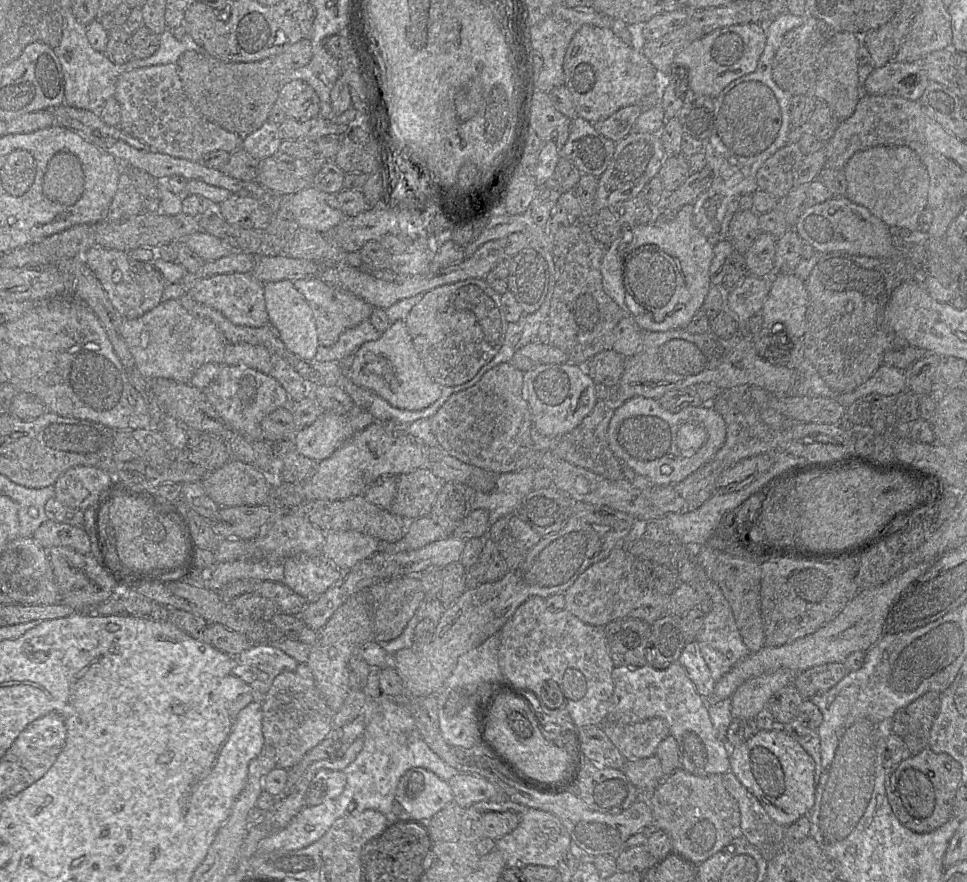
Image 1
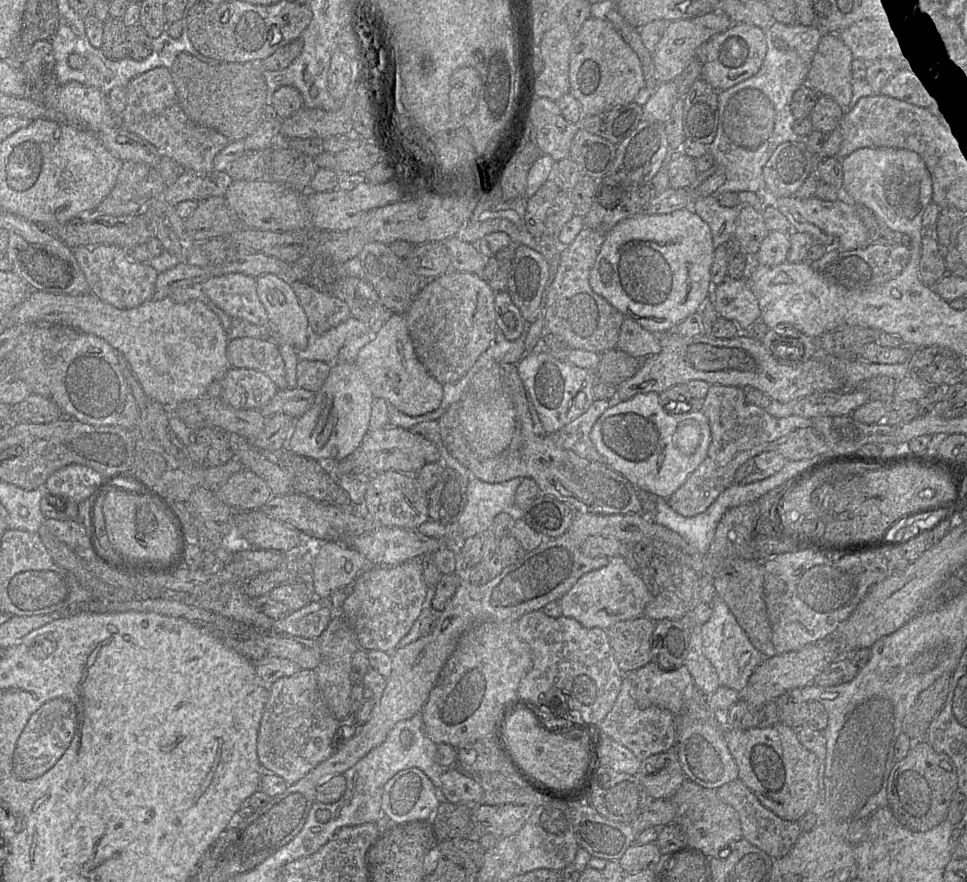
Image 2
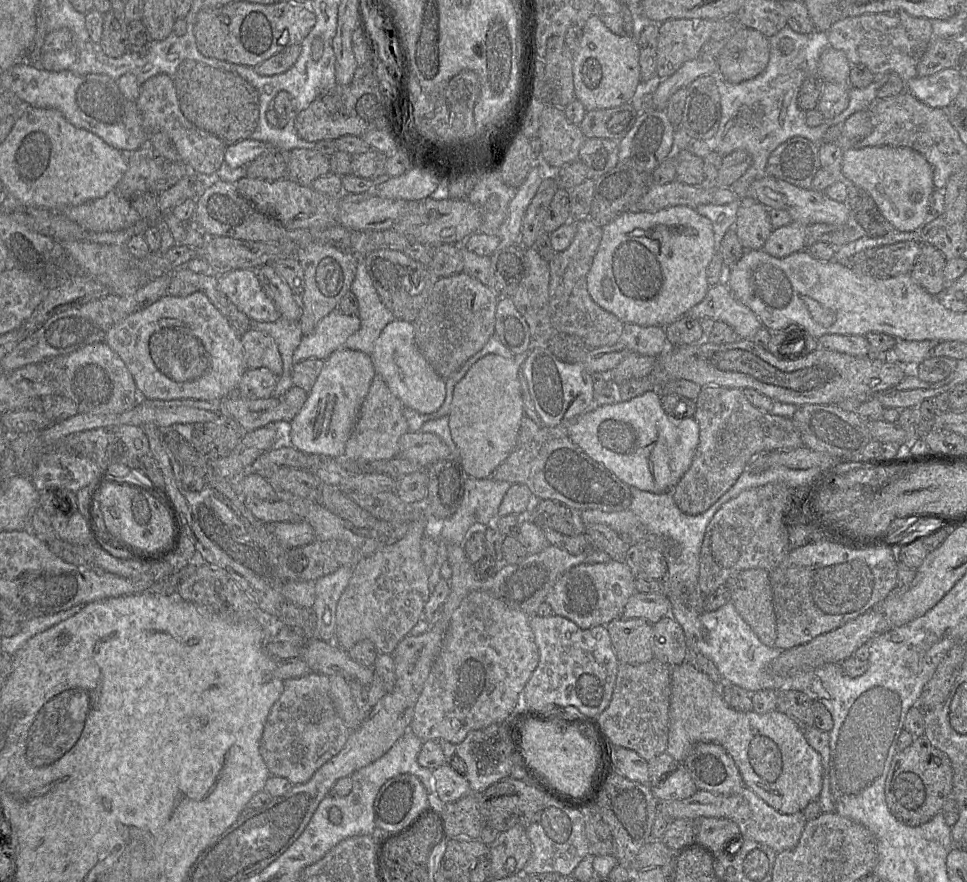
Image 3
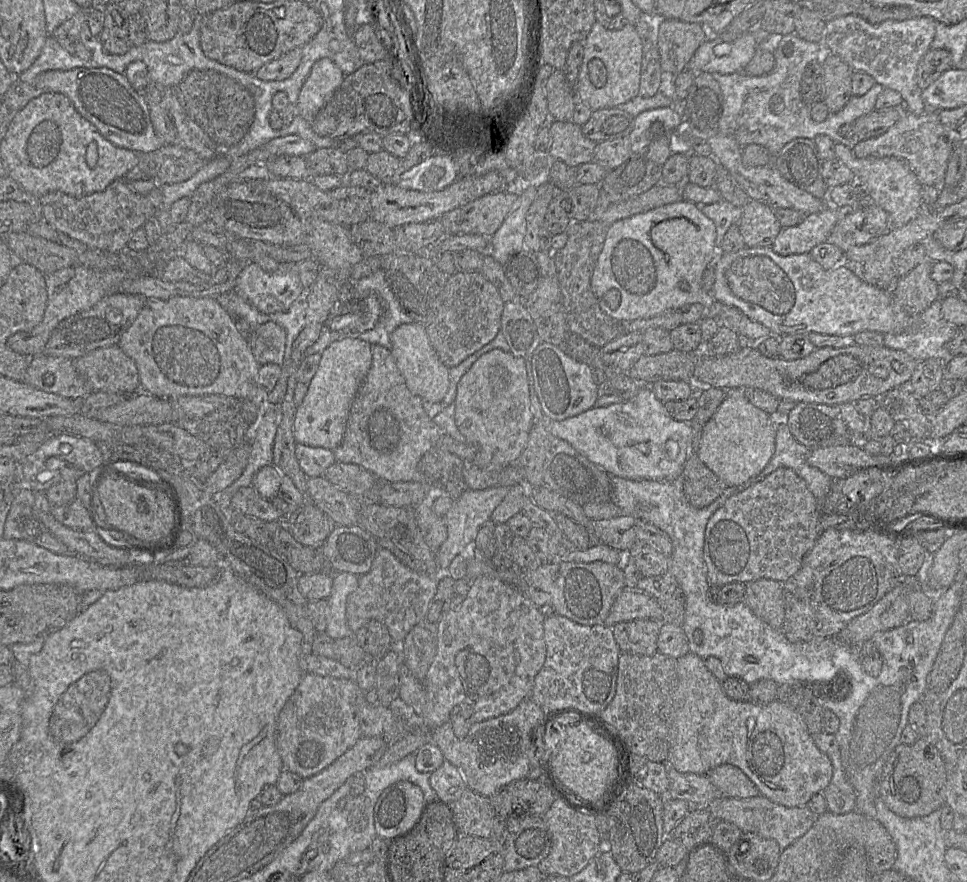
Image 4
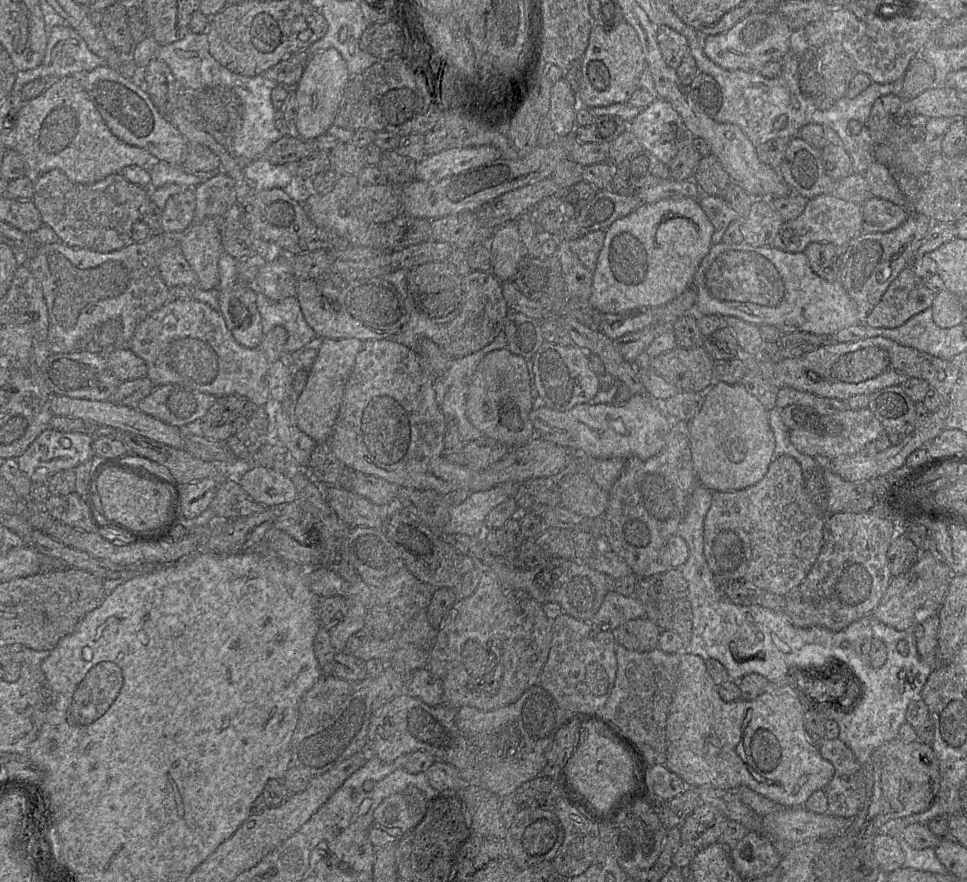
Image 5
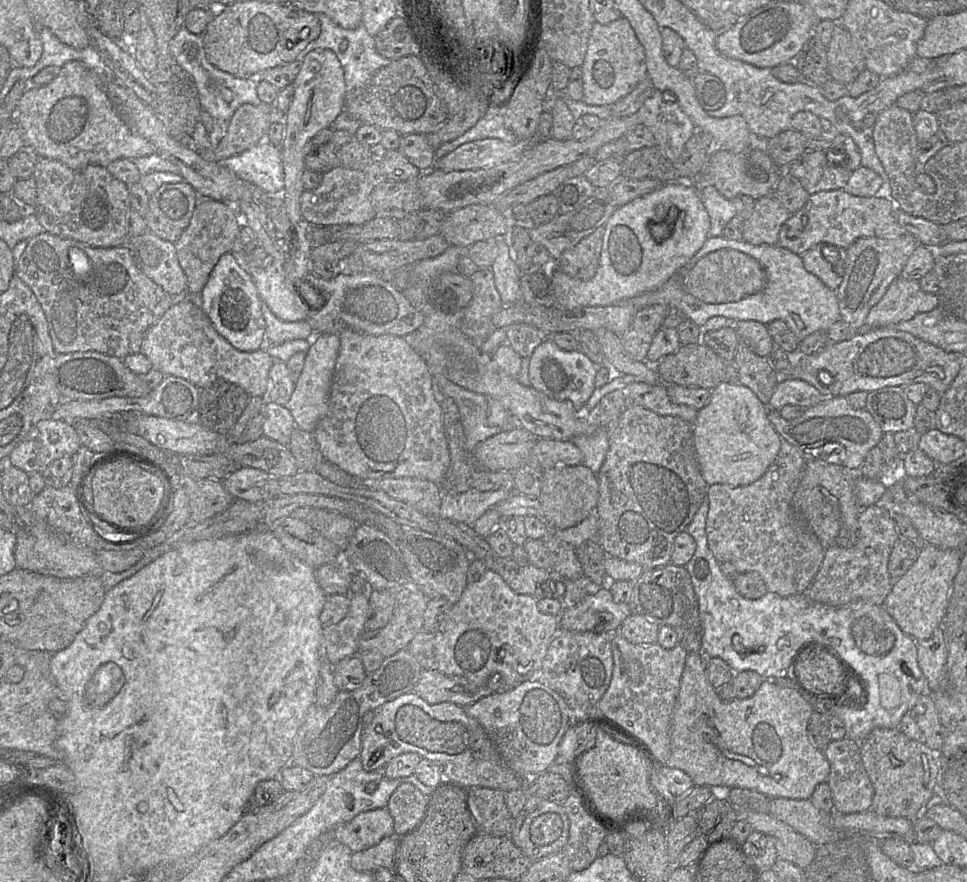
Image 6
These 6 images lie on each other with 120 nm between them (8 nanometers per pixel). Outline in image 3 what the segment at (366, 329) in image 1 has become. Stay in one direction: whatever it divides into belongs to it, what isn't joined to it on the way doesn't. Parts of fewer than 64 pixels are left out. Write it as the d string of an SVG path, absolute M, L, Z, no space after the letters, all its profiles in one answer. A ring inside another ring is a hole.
M338 309L332 311L318 323L310 335L302 337L293 354L293 366L311 358L326 360L334 351L344 347L346 340L360 326L358 315L347 315Z

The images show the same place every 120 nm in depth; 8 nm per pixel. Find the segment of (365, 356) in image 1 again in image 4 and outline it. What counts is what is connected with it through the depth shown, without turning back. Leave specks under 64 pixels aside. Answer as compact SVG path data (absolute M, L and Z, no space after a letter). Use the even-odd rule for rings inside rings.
M417 322L402 324L393 331L391 342L391 353L405 378L408 389L423 401L433 403L442 401L449 388L449 368L440 360L432 347L426 326Z

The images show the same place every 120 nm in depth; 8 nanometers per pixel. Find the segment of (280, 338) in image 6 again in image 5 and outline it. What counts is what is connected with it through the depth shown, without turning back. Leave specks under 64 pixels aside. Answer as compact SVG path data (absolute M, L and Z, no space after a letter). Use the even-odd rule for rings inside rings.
M257 293L256 304L261 315L264 335L276 326L282 326L287 331L284 357L304 349L317 337L315 331L305 320L296 297L273 301L262 293Z

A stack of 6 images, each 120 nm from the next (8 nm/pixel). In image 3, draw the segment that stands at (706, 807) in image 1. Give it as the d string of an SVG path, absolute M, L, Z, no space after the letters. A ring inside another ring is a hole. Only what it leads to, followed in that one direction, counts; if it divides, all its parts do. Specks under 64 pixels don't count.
M697 818L693 820L694 842L705 847L713 856L723 852L730 842L740 837L739 826L725 818Z

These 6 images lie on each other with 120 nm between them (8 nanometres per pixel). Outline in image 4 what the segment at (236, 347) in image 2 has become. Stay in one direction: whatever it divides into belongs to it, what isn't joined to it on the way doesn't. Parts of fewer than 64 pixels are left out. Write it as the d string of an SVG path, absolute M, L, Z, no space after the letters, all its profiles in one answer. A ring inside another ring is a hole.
M274 322L262 324L247 335L252 354L261 366L270 363L284 366L286 338L285 330Z

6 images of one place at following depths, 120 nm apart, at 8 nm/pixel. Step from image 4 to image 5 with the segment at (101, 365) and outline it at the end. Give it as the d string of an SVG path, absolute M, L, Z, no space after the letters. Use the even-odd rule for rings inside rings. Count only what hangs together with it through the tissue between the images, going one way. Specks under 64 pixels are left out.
M112 348L105 353L105 357L110 371L121 382L147 376L145 361L129 348Z

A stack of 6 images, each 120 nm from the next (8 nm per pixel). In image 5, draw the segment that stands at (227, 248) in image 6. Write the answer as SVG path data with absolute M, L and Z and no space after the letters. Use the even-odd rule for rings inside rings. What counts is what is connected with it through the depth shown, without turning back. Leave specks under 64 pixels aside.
M208 217L199 224L190 225L179 244L184 258L197 274L197 287L205 291L216 289L219 284L218 262L224 252L221 218Z

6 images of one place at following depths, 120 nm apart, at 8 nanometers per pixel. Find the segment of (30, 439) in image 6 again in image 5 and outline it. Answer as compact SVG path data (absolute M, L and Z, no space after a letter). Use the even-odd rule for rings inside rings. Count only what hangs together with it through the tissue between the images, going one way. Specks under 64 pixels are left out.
M52 428L44 430L16 460L19 469L32 483L46 483L55 473L75 469L95 457L93 450L94 437L81 432L60 432Z

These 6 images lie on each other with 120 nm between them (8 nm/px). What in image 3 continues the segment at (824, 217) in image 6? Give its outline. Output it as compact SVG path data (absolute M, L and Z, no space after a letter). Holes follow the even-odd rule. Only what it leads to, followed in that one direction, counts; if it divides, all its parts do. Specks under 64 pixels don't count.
M793 222L788 226L773 230L763 250L778 259L783 259L805 250L806 229L807 226Z

